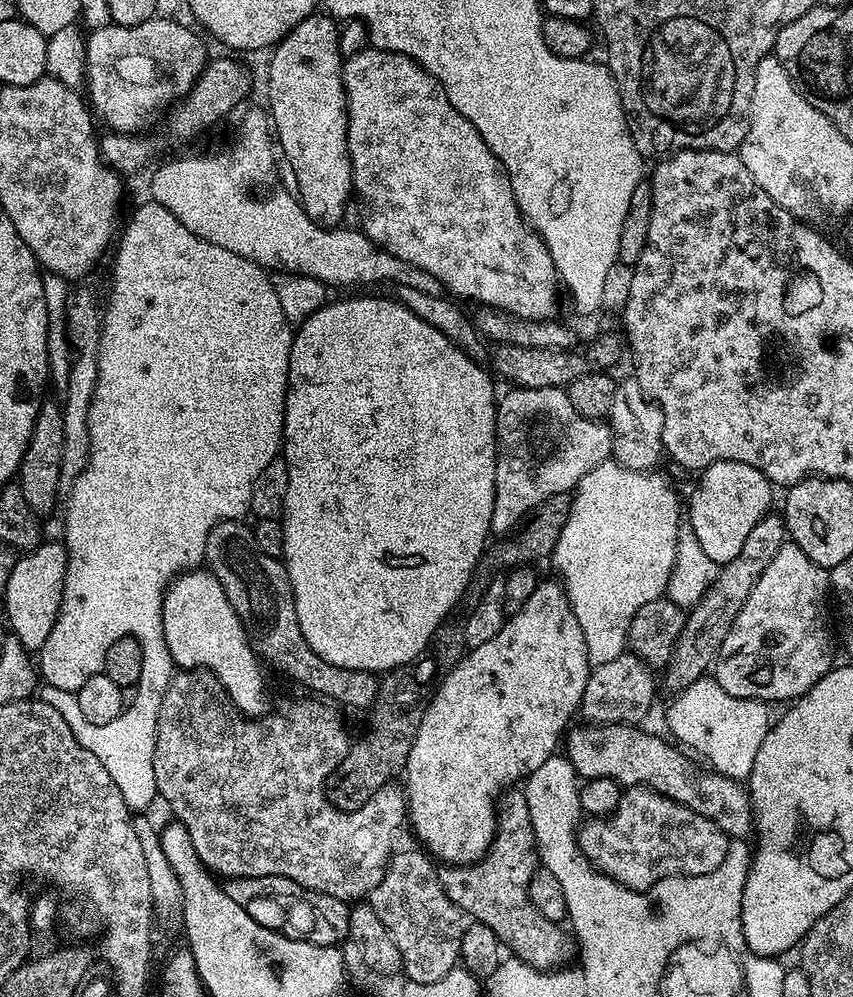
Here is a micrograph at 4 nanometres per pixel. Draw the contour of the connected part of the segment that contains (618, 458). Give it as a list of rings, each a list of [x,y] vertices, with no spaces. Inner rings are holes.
[[[634,378],[624,381],[621,379],[617,383],[614,390],[614,406],[610,406],[610,414],[606,420],[612,429],[611,459],[624,468],[633,468],[639,472],[657,467],[660,456],[665,455],[662,442],[664,412]]]

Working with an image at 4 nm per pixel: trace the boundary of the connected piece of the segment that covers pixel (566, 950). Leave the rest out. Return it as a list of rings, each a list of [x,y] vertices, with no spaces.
[[[509,787],[498,801],[496,813],[496,837],[488,847],[488,853],[475,864],[461,864],[459,866],[444,866],[439,869],[440,882],[443,890],[449,895],[451,902],[461,909],[473,921],[490,926],[505,949],[516,952],[517,961],[531,964],[533,968],[541,970],[555,970],[567,965],[568,960],[577,955],[578,945],[567,931],[560,929],[561,925],[554,920],[542,918],[538,910],[532,908],[528,897],[528,883],[534,878],[538,870],[538,859],[535,842],[534,827],[531,825],[530,810],[527,809],[525,793],[518,787]]]

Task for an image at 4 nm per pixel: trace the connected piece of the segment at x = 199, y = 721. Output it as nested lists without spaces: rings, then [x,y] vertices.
[[[203,670],[177,671],[162,698],[158,730],[152,741],[159,799],[165,800],[176,815],[173,817],[186,826],[198,858],[220,878],[281,875],[345,902],[368,898],[382,882],[397,847],[396,835],[403,824],[405,827],[405,789],[391,783],[378,789],[366,806],[353,812],[338,810],[326,798],[324,787],[338,762],[346,758],[350,739],[339,714],[332,709],[335,707],[316,698],[292,700],[276,713],[256,719],[236,718],[240,720],[228,728],[220,717],[222,696],[217,688],[215,676]]]

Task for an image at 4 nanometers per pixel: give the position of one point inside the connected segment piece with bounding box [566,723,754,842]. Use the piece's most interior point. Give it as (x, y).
(623, 752)

